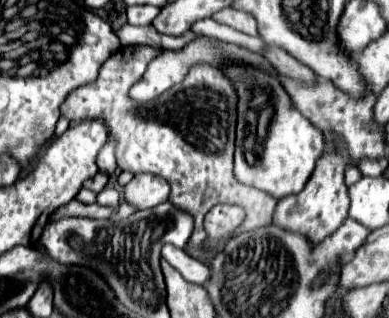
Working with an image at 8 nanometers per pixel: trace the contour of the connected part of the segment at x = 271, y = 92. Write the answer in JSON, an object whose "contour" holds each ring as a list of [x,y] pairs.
{"contour":[[[224,63],[222,73],[232,81],[238,95],[236,121],[236,157],[234,175],[244,185],[254,185],[278,199],[304,189],[316,161],[324,153],[324,137],[292,105],[290,95],[276,73],[252,67],[248,63]]]}

